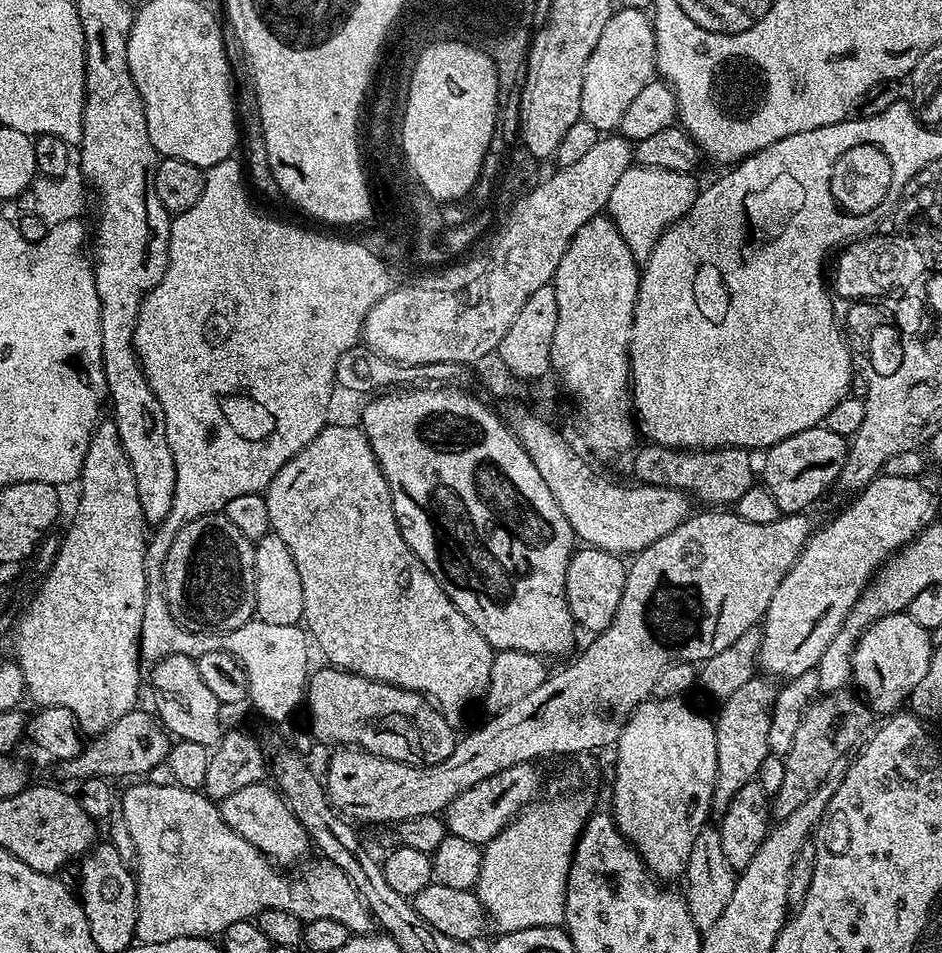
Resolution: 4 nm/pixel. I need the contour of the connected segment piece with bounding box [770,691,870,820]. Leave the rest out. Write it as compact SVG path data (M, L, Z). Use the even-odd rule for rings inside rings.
M849 692L821 695L804 712L798 731L794 733L794 742L783 757L786 771L782 774L782 786L778 786L778 794L770 800L770 812L776 820L786 818L786 814L798 810L798 806L802 806L802 802L806 802L806 798L810 798L810 794L814 794L814 790L822 786L830 770L841 767L840 759L859 740L860 735L862 738L869 731L868 705L859 695Z

